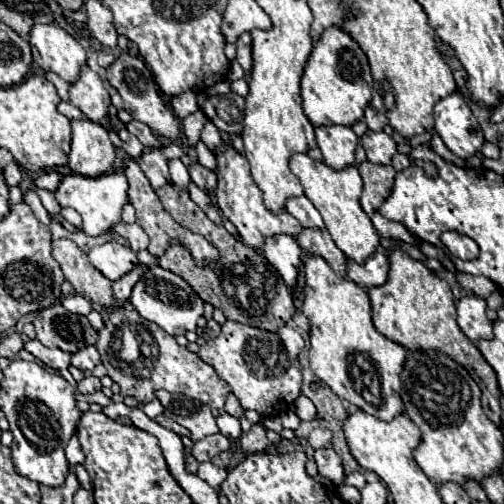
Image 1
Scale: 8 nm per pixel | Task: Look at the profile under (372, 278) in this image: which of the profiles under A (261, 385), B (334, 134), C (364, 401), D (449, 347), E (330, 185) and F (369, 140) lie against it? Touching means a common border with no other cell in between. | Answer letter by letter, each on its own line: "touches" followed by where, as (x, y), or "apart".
A: apart
B: apart
C: touches (356, 283)
D: touches (386, 275)
E: touches (357, 261)
F: apart

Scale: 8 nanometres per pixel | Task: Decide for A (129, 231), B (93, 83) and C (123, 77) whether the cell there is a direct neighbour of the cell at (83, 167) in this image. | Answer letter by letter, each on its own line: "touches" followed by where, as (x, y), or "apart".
A: apart
B: touches (93, 121)
C: apart

